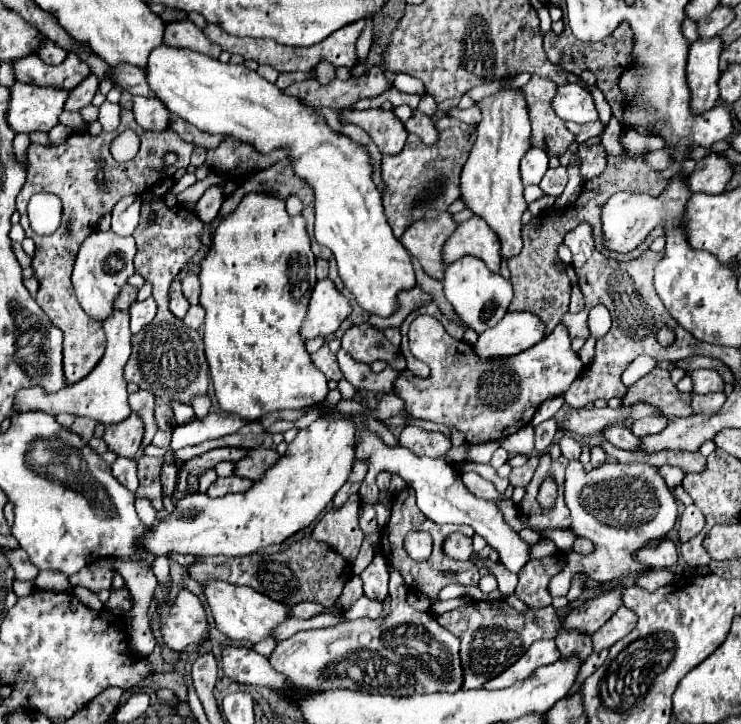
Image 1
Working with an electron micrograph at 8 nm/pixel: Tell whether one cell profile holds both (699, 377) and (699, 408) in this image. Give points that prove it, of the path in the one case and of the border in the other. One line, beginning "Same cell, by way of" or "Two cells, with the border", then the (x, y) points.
Two cells, with the border (693, 394), (708, 395), (711, 393), (718, 393), (724, 391)

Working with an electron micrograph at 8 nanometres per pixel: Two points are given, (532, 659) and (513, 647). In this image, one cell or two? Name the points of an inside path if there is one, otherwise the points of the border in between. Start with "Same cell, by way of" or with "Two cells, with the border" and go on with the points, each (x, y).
Two cells, with the border (502, 673), (510, 668), (512, 664), (515, 664), (526, 653), (526, 650), (529, 650), (530, 646), (534, 645), (534, 642), (542, 640), (553, 641)

